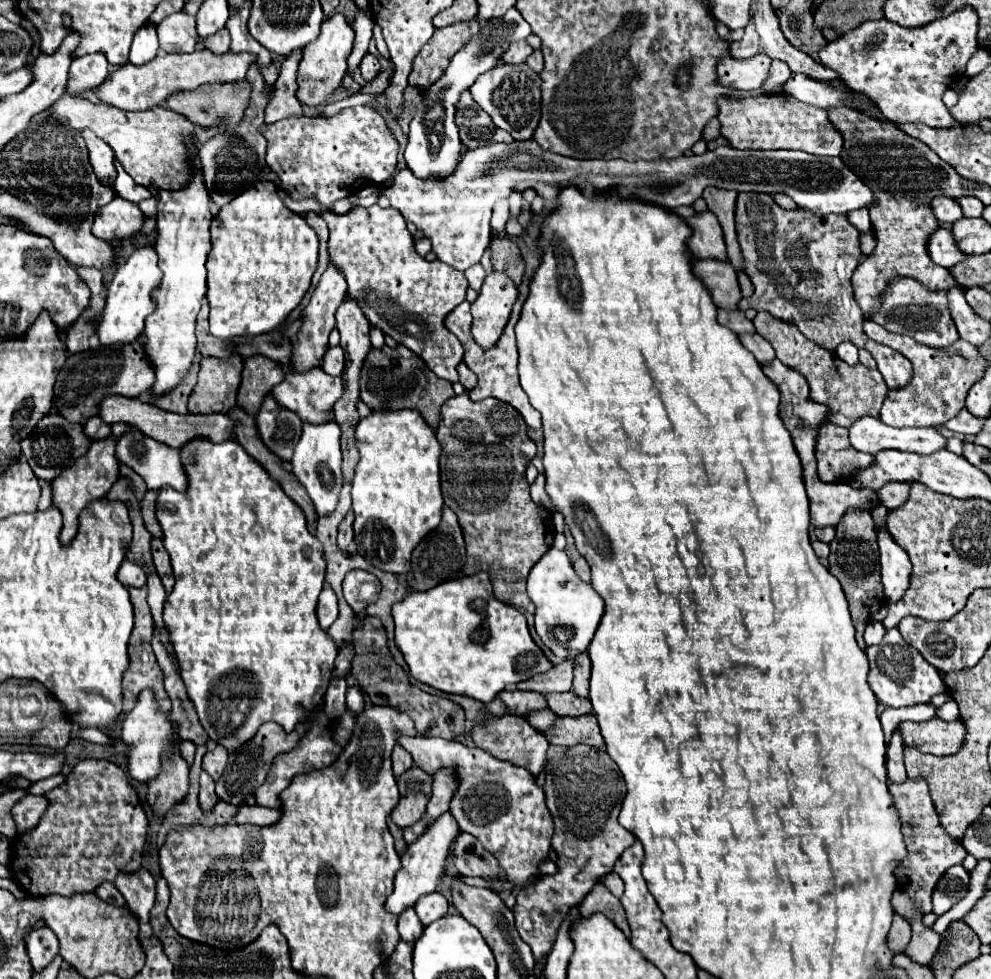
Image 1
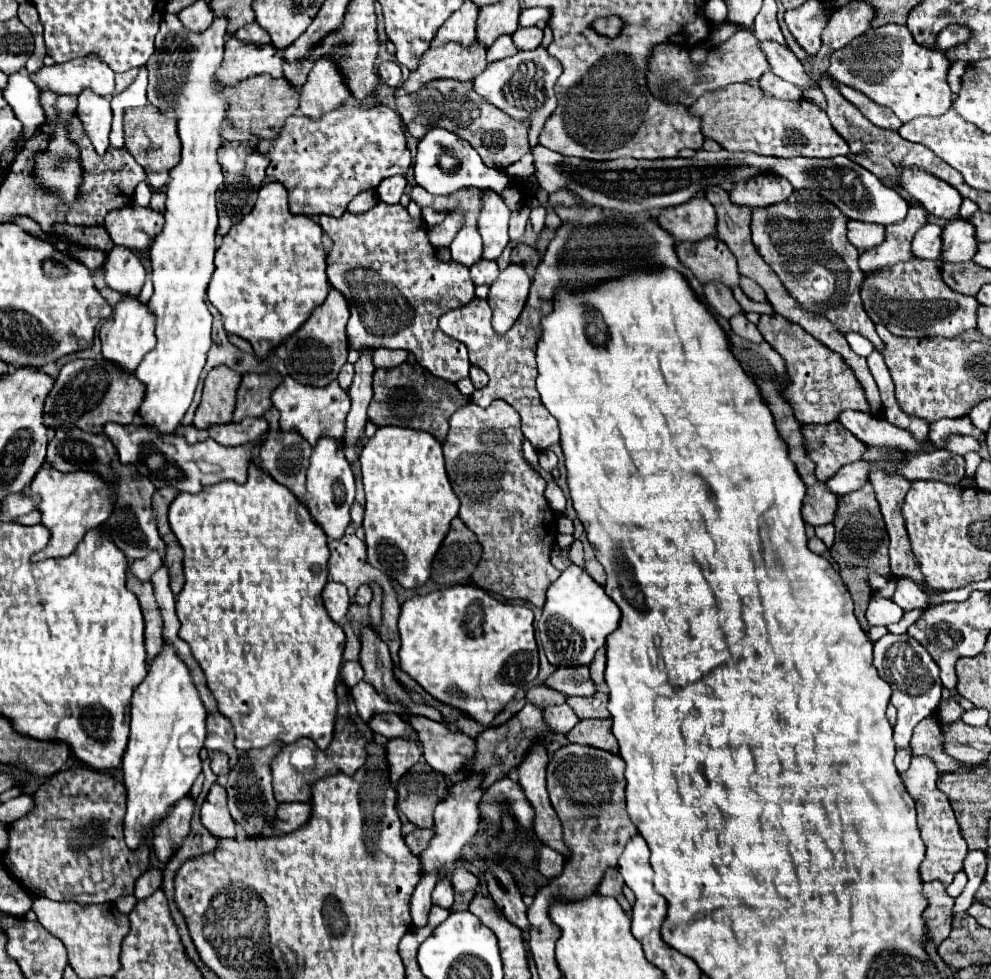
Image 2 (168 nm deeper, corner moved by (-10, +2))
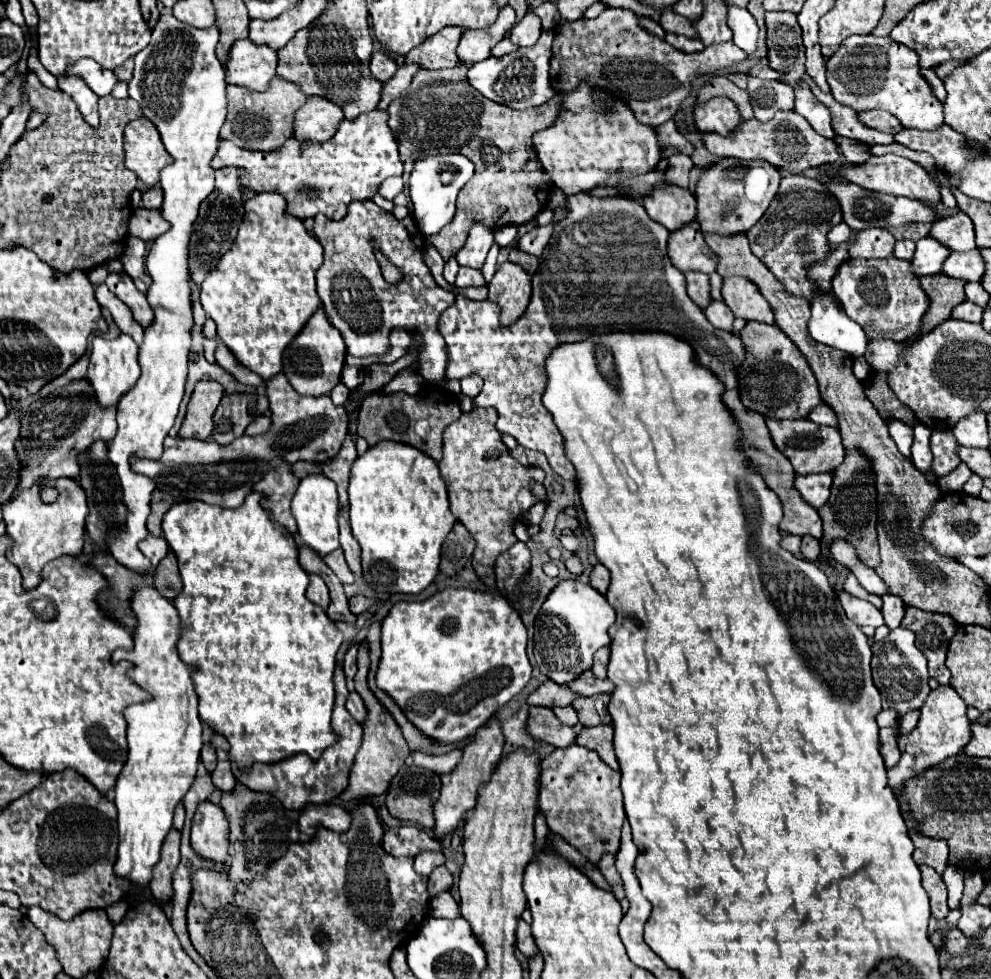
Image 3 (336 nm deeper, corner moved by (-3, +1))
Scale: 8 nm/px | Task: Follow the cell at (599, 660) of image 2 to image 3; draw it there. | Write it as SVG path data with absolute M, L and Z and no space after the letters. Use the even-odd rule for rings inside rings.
M602 647L596 651L594 655L594 665L592 665L592 673L598 677L598 679L606 679L606 667L608 667L608 655L610 655L610 649L608 647Z

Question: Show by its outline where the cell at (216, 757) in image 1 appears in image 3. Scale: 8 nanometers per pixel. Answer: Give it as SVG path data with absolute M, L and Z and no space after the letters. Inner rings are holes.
M206 743L206 745L202 747L202 755L200 755L200 757L202 757L204 767L212 773L212 771L214 771L214 767L216 767L216 751L214 751L214 747Z

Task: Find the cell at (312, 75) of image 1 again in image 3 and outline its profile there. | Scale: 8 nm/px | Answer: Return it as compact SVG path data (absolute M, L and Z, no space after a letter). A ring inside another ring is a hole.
M310 95L294 115L294 135L300 139L328 141L342 119L344 113L340 105L328 101L326 97Z

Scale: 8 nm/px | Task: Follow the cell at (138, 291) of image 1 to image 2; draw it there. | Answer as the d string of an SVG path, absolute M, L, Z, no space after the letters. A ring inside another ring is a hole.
M125 296L115 308L115 316L99 328L103 358L107 362L119 366L119 370L123 370L123 374L133 374L135 368L139 366L139 362L143 360L143 356L151 348L155 348L153 330L155 330L155 316L149 312L149 308L145 304L141 304L135 296Z

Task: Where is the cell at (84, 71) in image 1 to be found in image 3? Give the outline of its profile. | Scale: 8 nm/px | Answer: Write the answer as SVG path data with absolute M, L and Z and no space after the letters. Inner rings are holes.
M80 59L74 65L70 65L66 69L66 77L80 77L84 79L84 83L98 95L104 97L112 91L112 87L118 83L114 73L110 69L104 69L102 65L98 65L92 59Z

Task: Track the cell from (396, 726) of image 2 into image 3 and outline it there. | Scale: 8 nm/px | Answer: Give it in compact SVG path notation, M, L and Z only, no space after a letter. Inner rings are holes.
M356 691L350 693L350 697L348 697L348 701L346 701L346 709L348 709L348 713L354 717L354 721L358 721L360 725L368 719L368 709L366 709L362 697L360 697Z

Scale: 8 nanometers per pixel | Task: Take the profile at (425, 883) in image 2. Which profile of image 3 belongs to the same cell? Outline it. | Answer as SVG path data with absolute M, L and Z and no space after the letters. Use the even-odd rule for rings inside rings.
M420 853L416 855L414 859L414 871L420 875L420 877L428 877L436 867L444 865L444 855L442 853Z

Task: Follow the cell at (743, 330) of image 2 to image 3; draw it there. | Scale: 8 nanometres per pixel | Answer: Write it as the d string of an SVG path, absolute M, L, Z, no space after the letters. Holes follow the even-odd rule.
M712 301L712 305L708 305L708 309L704 309L704 313L714 327L718 327L722 331L732 331L734 313L722 301Z

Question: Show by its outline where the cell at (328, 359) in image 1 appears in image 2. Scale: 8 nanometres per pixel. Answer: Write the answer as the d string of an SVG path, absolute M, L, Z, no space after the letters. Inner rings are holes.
M347 362L347 364L341 368L341 374L339 374L339 378L337 378L337 382L339 382L339 386L341 386L343 390L347 390L347 388L351 386L353 374L355 374L355 368L353 368L353 366Z

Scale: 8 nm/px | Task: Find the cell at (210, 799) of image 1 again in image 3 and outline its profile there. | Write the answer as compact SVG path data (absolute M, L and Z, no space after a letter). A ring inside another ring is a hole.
M202 801L192 819L192 847L214 863L228 861L228 815L212 801Z

